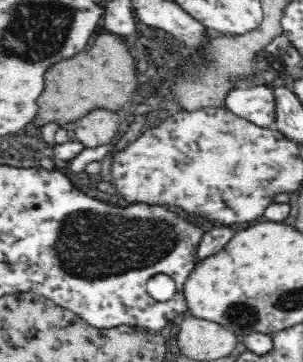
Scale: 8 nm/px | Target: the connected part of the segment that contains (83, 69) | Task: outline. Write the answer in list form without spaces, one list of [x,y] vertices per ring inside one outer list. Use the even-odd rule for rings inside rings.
[[[100,30],[97,39],[87,50],[83,49],[73,58],[66,58],[63,62],[57,62],[57,66],[53,64],[47,69],[44,74],[45,88],[36,98],[40,109],[32,124],[38,129],[49,122],[63,126],[83,118],[93,109],[119,110],[123,104],[131,104],[135,100],[131,94],[139,83],[135,63],[134,53],[125,46],[121,37]]]

